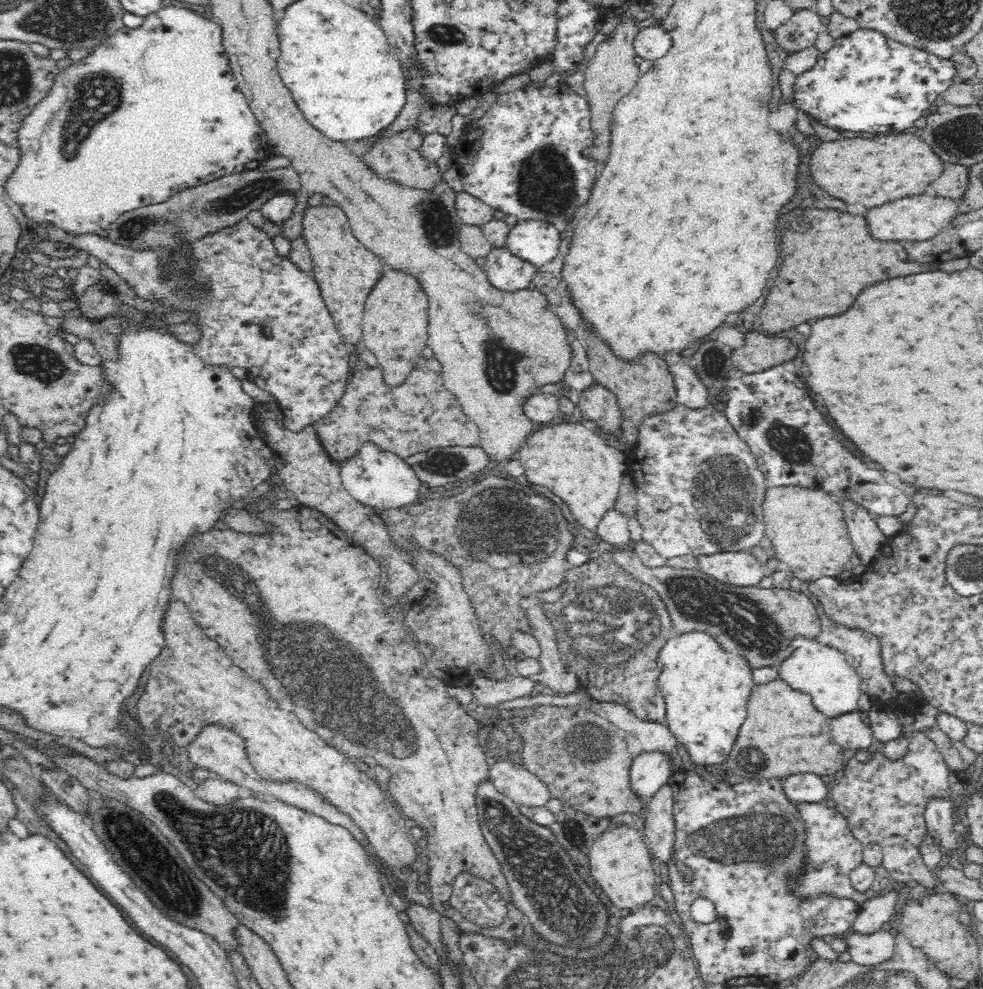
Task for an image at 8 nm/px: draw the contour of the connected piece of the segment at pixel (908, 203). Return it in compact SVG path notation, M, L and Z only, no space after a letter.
M914 194L906 198L898 198L886 202L882 206L870 208L866 214L870 232L880 240L910 240L925 241L936 236L945 226L952 222L959 212L960 201L942 196L928 196L928 194Z

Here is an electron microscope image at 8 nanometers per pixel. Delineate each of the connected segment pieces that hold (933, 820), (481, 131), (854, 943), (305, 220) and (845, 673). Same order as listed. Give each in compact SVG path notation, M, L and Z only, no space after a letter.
M948 799L930 801L925 814L929 836L934 839L936 845L948 848L949 853L953 850L954 852L960 850L960 840L958 840L960 834L954 830L954 820L952 819L954 806L954 802L950 802Z
M526 86L500 94L496 103L476 121L474 130L470 130L465 145L468 151L456 153L464 190L506 215L522 220L546 220L558 226L566 224L570 214L587 202L594 174L597 175L597 164L586 152L592 143L588 116L590 110L586 98L568 88Z
M888 928L881 929L870 936L847 934L843 939L852 955L852 963L858 966L876 968L890 961L896 952L897 940Z
M327 200L318 206L303 206L300 240L309 250L312 277L319 284L318 289L340 338L345 343L361 344L366 296L384 270L380 266L383 261L354 236L344 209Z
M795 637L791 646L790 656L776 666L780 678L792 688L811 694L816 708L830 718L856 710L858 698L864 691L863 681L837 648L806 637Z

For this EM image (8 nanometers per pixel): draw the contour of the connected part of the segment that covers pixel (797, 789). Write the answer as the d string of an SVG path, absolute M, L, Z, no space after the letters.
M800 773L784 778L784 781L787 794L799 804L828 799L830 784L822 780L822 775Z

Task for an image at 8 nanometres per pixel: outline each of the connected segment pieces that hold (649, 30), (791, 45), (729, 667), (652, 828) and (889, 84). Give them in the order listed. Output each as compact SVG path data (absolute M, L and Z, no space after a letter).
M660 24L642 27L633 41L635 54L646 60L656 60L666 54L671 39Z
M796 9L794 16L773 31L780 51L789 54L814 47L814 42L825 30L825 19L816 11Z
M686 630L675 632L676 636L668 636L656 654L656 661L662 665L662 672L657 680L657 686L666 703L666 724L676 735L676 739L685 746L696 766L705 769L713 768L723 772L723 762L728 751L734 745L736 734L747 716L747 702L753 688L754 678L749 660L741 654L733 654L726 650L722 643L705 630Z
M669 784L662 788L661 793L654 794L648 799L645 818L645 835L651 853L656 856L657 862L671 867L677 861L674 795Z
M864 29L835 40L833 47L819 53L818 62L812 70L799 74L795 84L792 103L810 117L822 120L832 128L844 128L854 132L902 132L912 128L918 118L942 96L950 84L957 80L957 69L951 58L942 58L928 50L885 38L876 30Z

